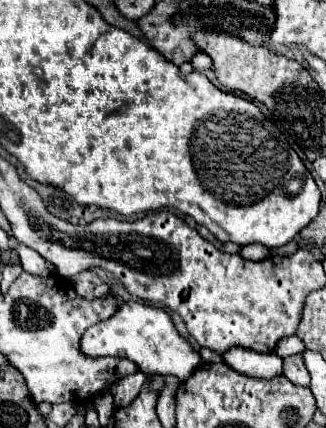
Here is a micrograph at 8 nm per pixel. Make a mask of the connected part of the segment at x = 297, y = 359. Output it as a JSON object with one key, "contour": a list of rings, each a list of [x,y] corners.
{"contour":[[[290,355],[284,359],[284,371],[282,371],[294,385],[308,387],[310,373],[306,373],[306,365],[302,361],[302,355]]]}

